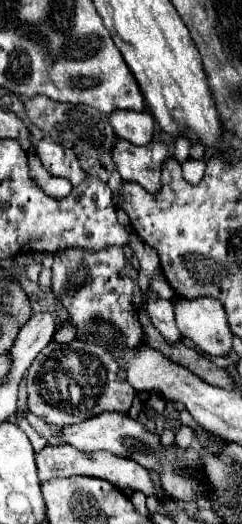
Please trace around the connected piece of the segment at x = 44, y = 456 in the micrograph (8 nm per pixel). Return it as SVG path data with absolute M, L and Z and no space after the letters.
M60 444L56 448L46 446L40 454L36 454L36 462L38 462L40 482L52 480L52 478L68 478L68 476L92 476L92 478L108 480L120 490L128 486L128 488L144 492L146 496L158 492L144 466L140 466L138 462L132 462L130 458L120 458L120 456L114 456L114 454L108 454L108 452L102 452L102 450L96 452L96 454L88 454L88 452L80 452L80 450L76 450L72 446L64 446L64 444Z

